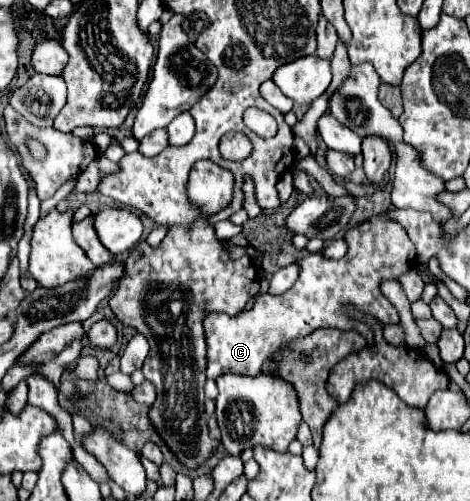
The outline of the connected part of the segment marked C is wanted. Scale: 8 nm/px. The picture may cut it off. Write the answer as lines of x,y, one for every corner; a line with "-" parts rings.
375,215
369,221
363,221
359,227
347,229
343,237
349,245
345,259
327,259
327,257
323,257
323,253
305,255
303,259
297,261
297,265
299,265
297,283
289,291
285,291
281,297
269,297
267,293
259,295
255,299
253,307
249,311
243,311
237,317
229,317
225,313
209,313
205,317
203,325
205,325
205,337
207,337
207,359
209,359
207,377
209,379
217,379
219,375
225,375
225,373
241,373
241,375
275,373
277,371
275,355
283,347
287,347
293,339
307,337
321,327
335,327
341,331
357,331
367,339
369,345
373,345
373,335
363,323
351,321
345,315
341,315
341,307
345,303
353,303
357,309
377,317
383,325
397,325
399,323
397,309
381,293
381,283
385,279
395,279
395,277
403,275
405,271
409,271
411,267
415,267
415,247
407,237
405,227
393,219
385,219
385,215

